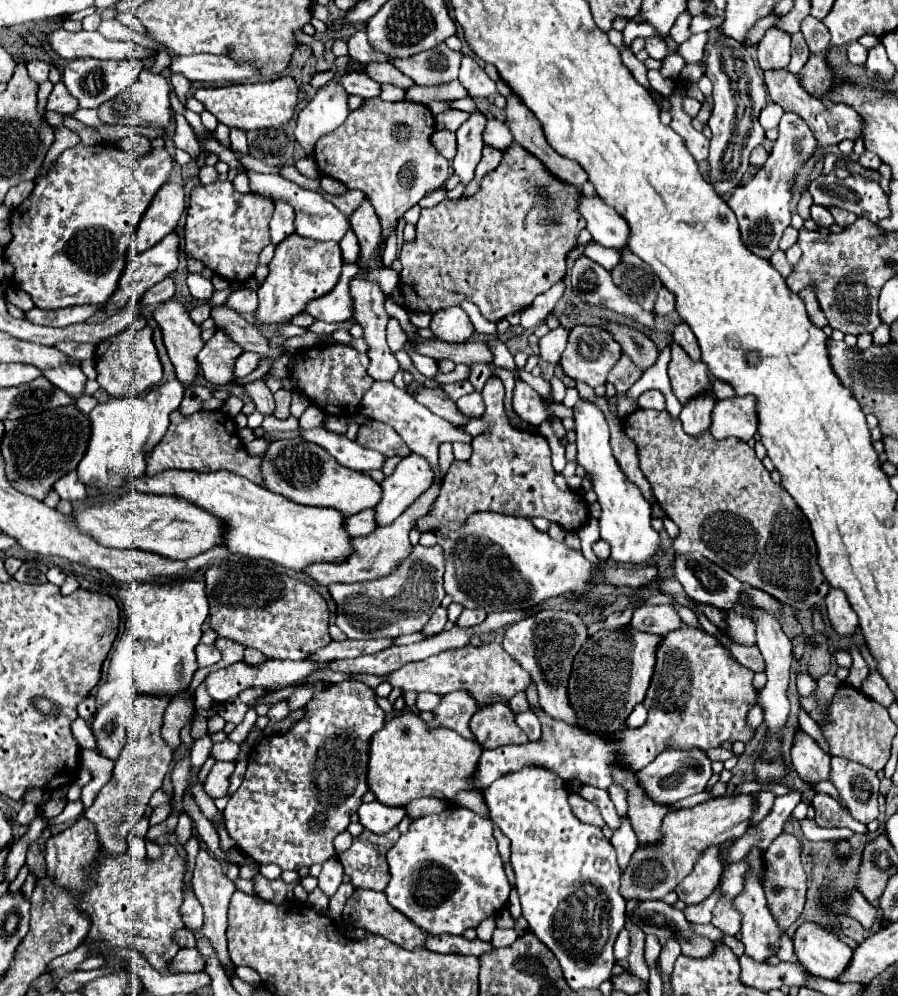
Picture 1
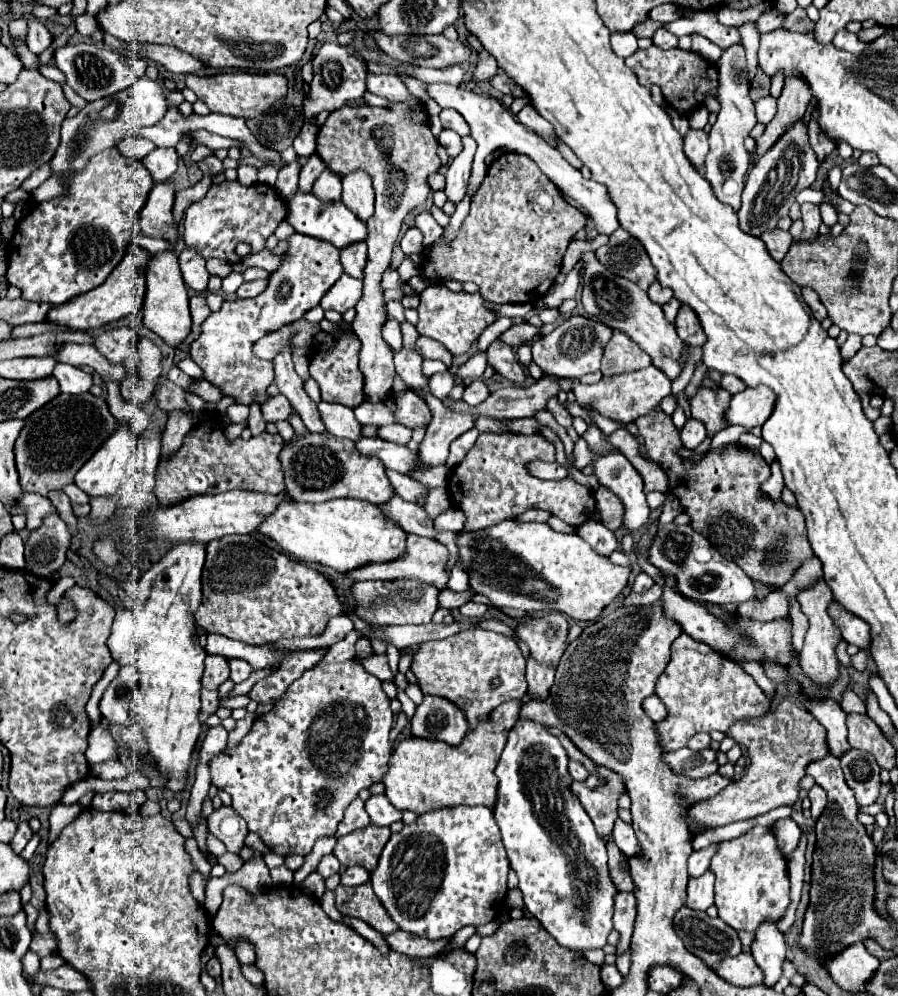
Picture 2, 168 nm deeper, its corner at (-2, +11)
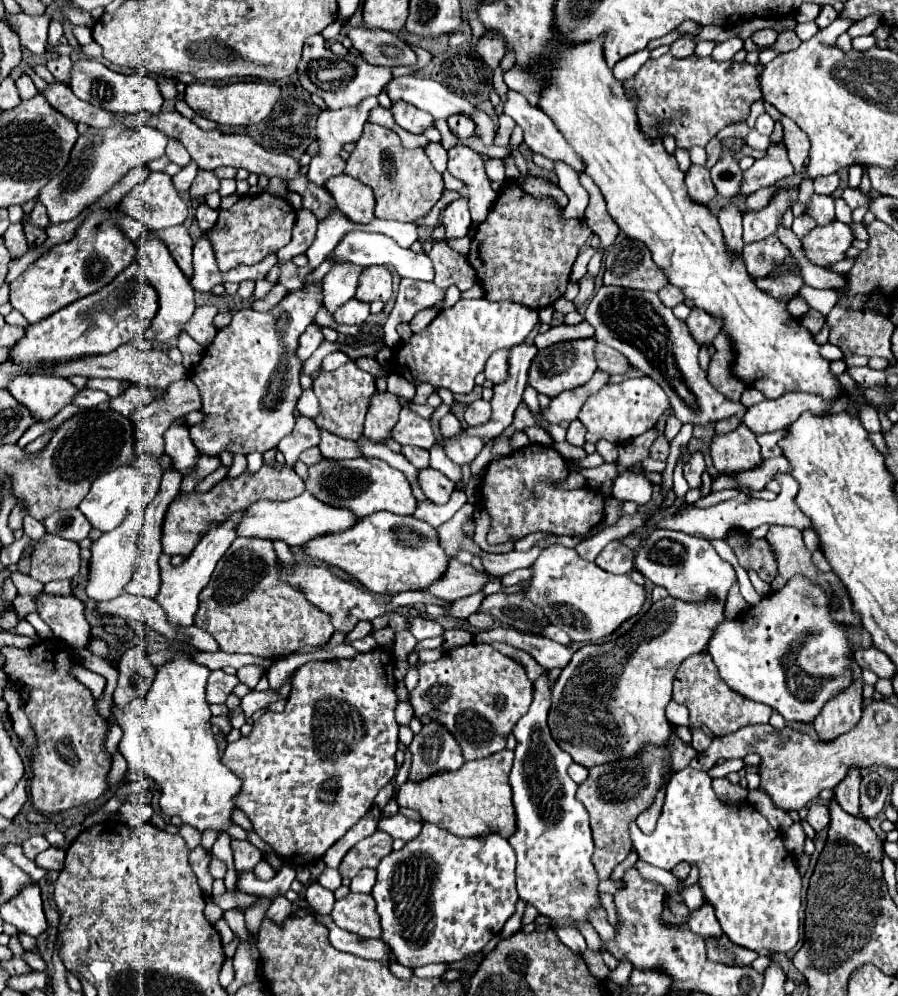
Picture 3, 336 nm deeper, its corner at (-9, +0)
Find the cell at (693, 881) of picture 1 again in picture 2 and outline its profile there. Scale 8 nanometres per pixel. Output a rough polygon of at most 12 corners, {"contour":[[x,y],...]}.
{"contour":[[713,872],[689,878],[687,906],[707,910],[713,904]]}

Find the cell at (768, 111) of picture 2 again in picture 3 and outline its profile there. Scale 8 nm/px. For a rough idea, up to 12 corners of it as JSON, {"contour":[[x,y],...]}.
{"contour":[[768,113],[756,119],[756,131],[770,135],[774,119]]}

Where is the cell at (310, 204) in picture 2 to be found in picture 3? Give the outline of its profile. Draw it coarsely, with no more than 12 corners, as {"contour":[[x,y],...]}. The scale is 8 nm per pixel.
{"contour":[[348,231],[312,275],[312,283],[332,261],[362,267],[382,265],[400,277],[434,281],[426,253],[402,249],[394,239]]}

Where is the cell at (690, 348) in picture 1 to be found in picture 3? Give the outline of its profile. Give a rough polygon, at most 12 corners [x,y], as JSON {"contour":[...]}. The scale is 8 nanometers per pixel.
{"contour":[[698,307],[686,325],[698,345],[710,343],[722,329],[720,319],[712,319]]}

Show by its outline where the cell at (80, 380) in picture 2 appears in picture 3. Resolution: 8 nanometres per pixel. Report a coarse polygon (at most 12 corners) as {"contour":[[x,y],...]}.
{"contour":[[84,389],[74,405],[94,407],[110,399],[104,391]]}

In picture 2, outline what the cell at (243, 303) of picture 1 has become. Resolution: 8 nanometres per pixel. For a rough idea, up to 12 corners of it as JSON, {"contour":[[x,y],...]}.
{"contour":[[267,280],[243,282],[235,292],[237,298],[253,298],[261,294]]}

